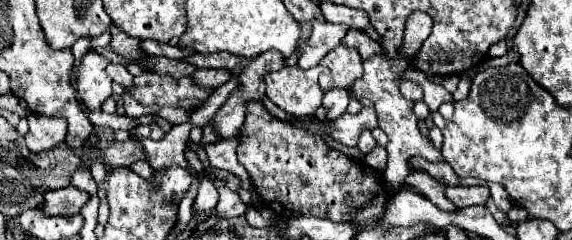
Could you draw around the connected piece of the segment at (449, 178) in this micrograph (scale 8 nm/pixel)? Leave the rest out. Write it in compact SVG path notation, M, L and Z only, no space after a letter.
M412 157L408 160L410 167L423 168L428 174L438 180L442 180L446 186L459 186L458 176L446 161L429 162L421 157Z

